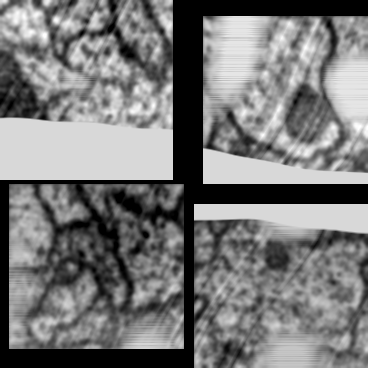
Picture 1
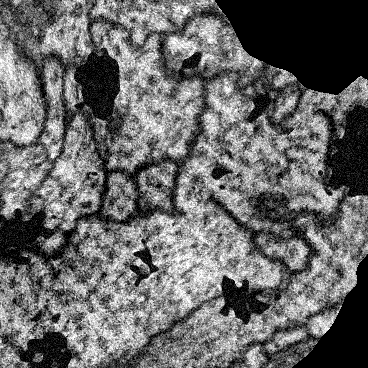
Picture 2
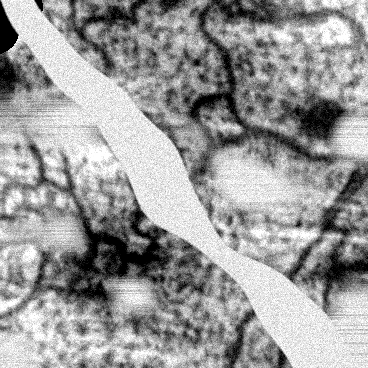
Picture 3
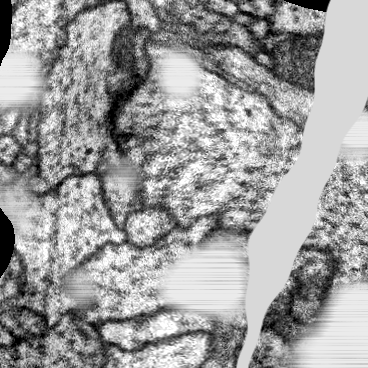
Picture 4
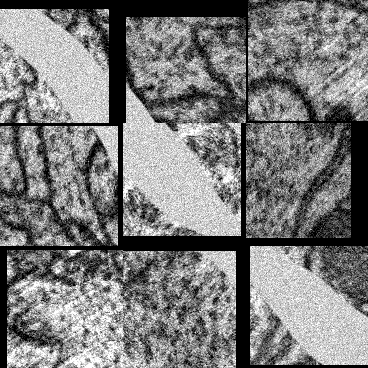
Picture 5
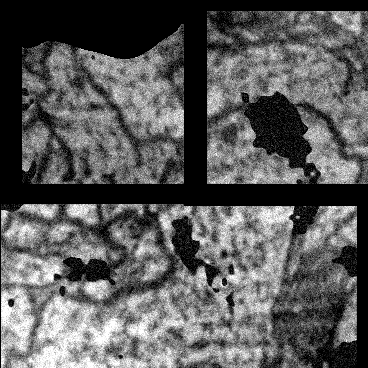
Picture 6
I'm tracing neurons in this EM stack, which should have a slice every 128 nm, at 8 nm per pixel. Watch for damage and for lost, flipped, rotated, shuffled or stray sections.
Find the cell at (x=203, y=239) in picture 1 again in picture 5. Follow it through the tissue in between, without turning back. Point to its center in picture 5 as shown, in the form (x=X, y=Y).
(x=103, y=176)

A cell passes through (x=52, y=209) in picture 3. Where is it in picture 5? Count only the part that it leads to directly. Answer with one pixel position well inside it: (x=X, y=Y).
(x=48, y=233)

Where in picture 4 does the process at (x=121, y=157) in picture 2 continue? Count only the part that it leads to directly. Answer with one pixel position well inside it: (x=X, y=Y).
(x=52, y=233)

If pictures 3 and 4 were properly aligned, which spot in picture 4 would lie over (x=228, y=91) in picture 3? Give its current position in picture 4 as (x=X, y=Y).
(x=103, y=184)

